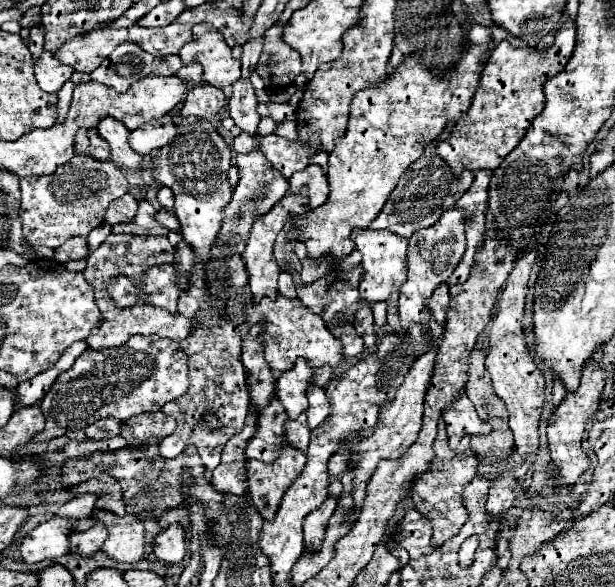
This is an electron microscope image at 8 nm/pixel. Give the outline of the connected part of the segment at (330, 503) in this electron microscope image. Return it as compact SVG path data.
M327 498L317 510L313 510L305 522L303 522L303 532L305 532L305 550L313 550L317 552L321 542L323 542L323 536L325 536L325 528L327 528L327 522L333 514L333 510L337 508L337 500L333 498Z

